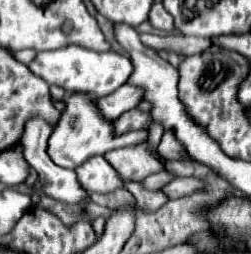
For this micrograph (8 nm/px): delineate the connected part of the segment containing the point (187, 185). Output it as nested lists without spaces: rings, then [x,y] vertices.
[[[174,175],[170,183],[166,183],[160,191],[164,191],[164,195],[168,199],[176,199],[176,197],[182,197],[182,195],[188,195],[196,189],[200,189],[202,183],[198,179],[192,179],[192,177],[178,177]]]

